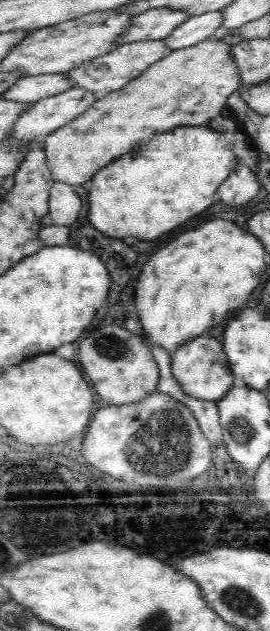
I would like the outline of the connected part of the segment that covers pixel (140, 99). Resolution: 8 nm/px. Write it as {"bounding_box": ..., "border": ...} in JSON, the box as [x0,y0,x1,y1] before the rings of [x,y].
{"bounding_box":[43,37,242,185],"border":[[[215,37],[206,39],[205,41],[200,41],[195,45],[184,47],[181,49],[174,49],[167,56],[165,56],[161,61],[157,61],[156,64],[153,64],[147,72],[143,73],[141,77],[136,80],[131,81],[129,85],[125,85],[124,88],[102,94],[100,98],[91,106],[88,111],[81,114],[80,117],[77,117],[74,121],[67,123],[66,125],[60,126],[56,131],[49,132],[46,136],[43,137],[43,151],[45,151],[45,159],[49,172],[51,173],[51,178],[53,182],[60,182],[67,185],[83,185],[85,181],[91,179],[91,175],[101,169],[103,165],[107,165],[109,161],[113,161],[115,157],[131,151],[133,147],[137,147],[141,141],[145,139],[151,139],[153,136],[163,133],[163,131],[168,131],[169,129],[177,128],[180,126],[190,126],[190,127],[208,127],[211,124],[213,119],[221,117],[223,109],[228,107],[229,97],[233,95],[236,91],[239,91],[242,79],[241,79],[241,68],[239,62],[237,62],[236,53],[233,51],[233,43],[229,41],[223,41],[223,39],[217,39]]]}

